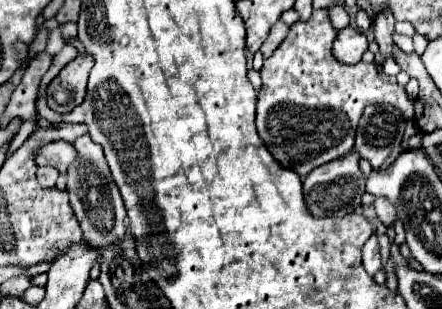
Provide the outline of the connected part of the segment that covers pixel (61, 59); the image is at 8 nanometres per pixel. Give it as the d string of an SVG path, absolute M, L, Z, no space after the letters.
M66 44L62 50L53 58L52 65L40 82L39 95L46 94L46 88L50 82L59 74L62 68L78 55L78 51L73 46Z

